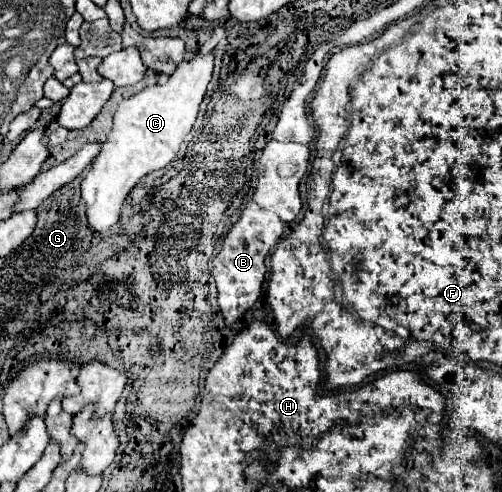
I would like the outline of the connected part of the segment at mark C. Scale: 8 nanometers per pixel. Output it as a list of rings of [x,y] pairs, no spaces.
[[[214,52],[190,54],[168,76],[166,84],[156,84],[140,90],[128,100],[122,100],[114,112],[114,124],[108,140],[82,182],[82,198],[88,206],[86,216],[94,232],[104,232],[120,218],[120,208],[132,186],[146,174],[170,164],[196,122],[198,106],[206,94],[206,86],[214,70]]]

